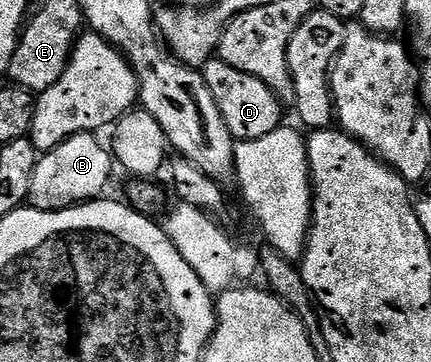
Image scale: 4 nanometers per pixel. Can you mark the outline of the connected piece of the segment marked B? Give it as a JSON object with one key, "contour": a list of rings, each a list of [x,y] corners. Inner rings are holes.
{"contour":[[[76,134],[53,150],[46,150],[38,157],[35,176],[31,176],[31,192],[28,205],[35,210],[66,210],[68,206],[79,206],[82,202],[91,202],[102,197],[105,185],[109,182],[109,173],[115,170],[115,162],[110,151],[96,142],[93,134]]]}

